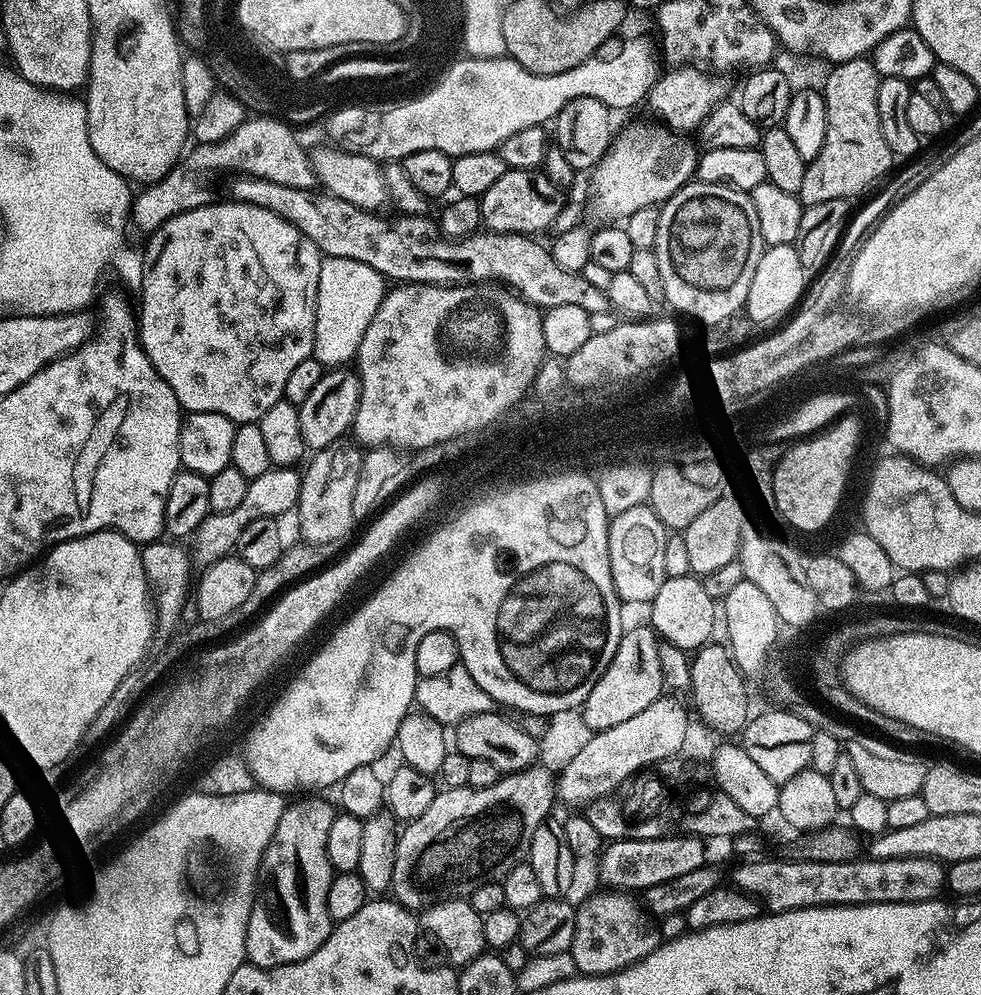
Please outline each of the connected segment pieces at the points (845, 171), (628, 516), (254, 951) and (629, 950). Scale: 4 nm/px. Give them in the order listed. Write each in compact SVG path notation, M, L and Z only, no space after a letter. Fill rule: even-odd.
M871 59L847 60L835 65L829 71L822 89L826 106L826 138L822 142L822 150L813 160L807 161L806 178L802 178L800 203L807 206L818 202L830 202L834 198L851 201L852 196L864 192L894 161L894 153L886 146L886 138L882 138L882 126L878 118L878 86L882 77L876 72Z
M639 507L611 517L608 525L610 574L614 582L616 598L625 605L651 605L654 594L658 594L666 578L660 553L662 540L661 537L656 537L656 532L648 525L648 520L650 521L649 513L643 507Z
M300 798L297 804L289 803L284 809L284 814L278 824L276 831L276 838L272 841L266 854L264 855L263 871L266 875L262 880L262 887L259 889L256 902L252 906L252 913L250 914L250 922L246 930L246 960L249 964L256 964L259 968L277 968L283 964L293 964L299 960L304 960L310 954L314 954L314 950L318 950L318 946L322 946L322 942L326 942L326 938L332 933L334 921L330 918L330 910L326 904L326 896L330 894L330 882L334 875L332 867L330 866L330 858L327 854L326 842L330 835L330 824L334 822L338 815L337 809L332 809L330 805L324 800L308 800L312 798Z
M620 890L603 891L576 908L576 934L570 951L577 973L586 976L621 972L639 960L645 960L662 943L659 931L651 924L653 921L639 899Z

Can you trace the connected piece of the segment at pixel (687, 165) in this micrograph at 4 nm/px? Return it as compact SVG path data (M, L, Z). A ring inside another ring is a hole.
M660 126L655 127L632 128L621 136L619 133L613 139L607 154L598 161L595 168L591 169L592 181L588 184L586 212L590 220L592 218L593 225L612 226L617 222L627 220L630 214L634 214L634 210L642 210L642 206L663 205L664 201L670 199L683 184L689 183L695 177L698 159L697 145L693 141L692 145L687 135Z

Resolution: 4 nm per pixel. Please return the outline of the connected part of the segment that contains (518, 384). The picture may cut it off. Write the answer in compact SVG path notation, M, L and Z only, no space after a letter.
M492 282L457 284L455 286L397 283L395 286L389 287L385 291L374 318L370 318L370 326L366 326L366 334L362 334L362 346L358 346L356 351L354 371L360 378L360 401L350 429L351 435L356 435L355 439L368 448L387 446L397 450L405 450L404 448L417 450L434 446L435 443L446 442L447 439L458 438L460 435L479 433L480 428L486 427L487 424L495 425L505 411L515 407L516 403L525 396L529 384L537 375L536 367L539 366L540 359L545 359L546 353L542 342L542 326L540 325L541 315L541 309L521 300L509 289L497 286Z

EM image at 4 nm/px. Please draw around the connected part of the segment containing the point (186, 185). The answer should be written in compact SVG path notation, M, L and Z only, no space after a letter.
M256 114L244 119L242 126L238 126L234 134L222 138L222 142L189 147L183 159L157 184L141 187L140 192L135 193L130 213L131 223L137 224L144 234L151 234L161 228L165 220L213 203L212 179L215 176L224 176L227 172L264 178L270 182L278 182L278 186L315 189L316 172L312 169L309 153L306 148L304 152L303 146L296 141L295 134L288 128L291 127L285 121L277 120L273 115Z

